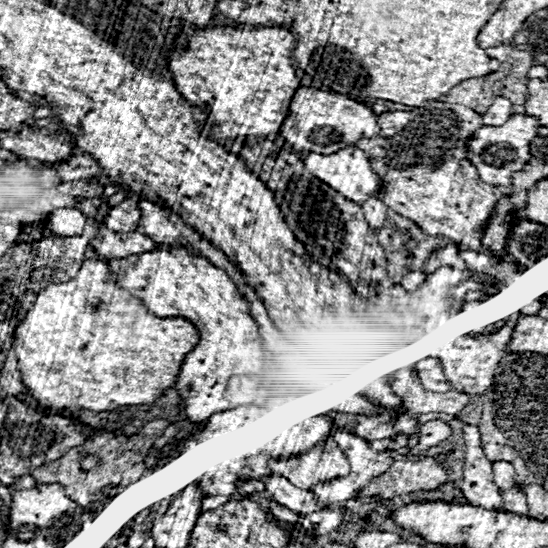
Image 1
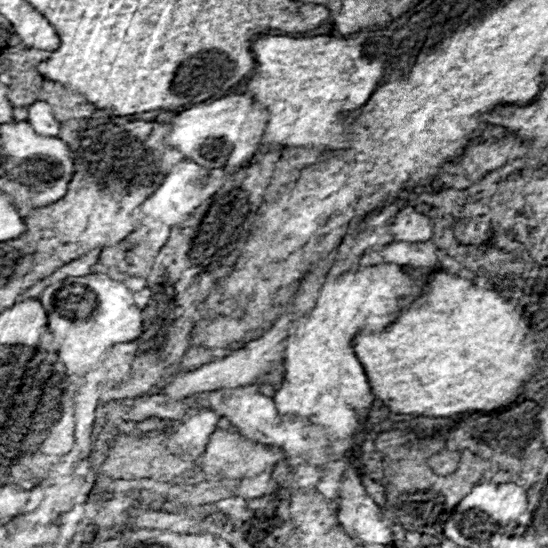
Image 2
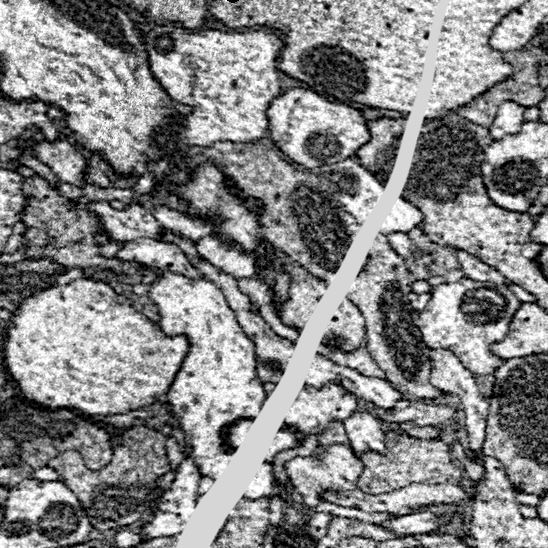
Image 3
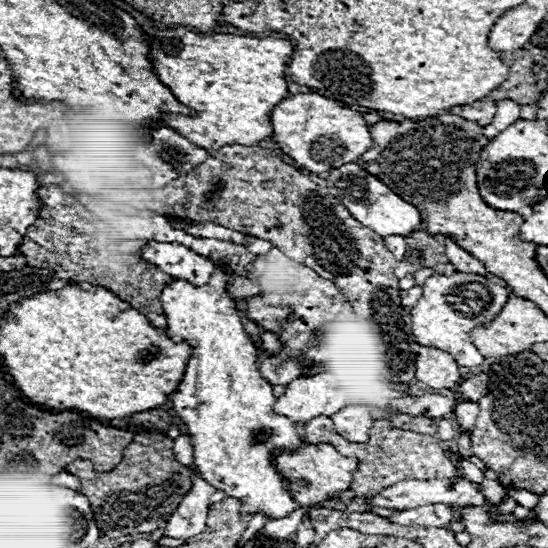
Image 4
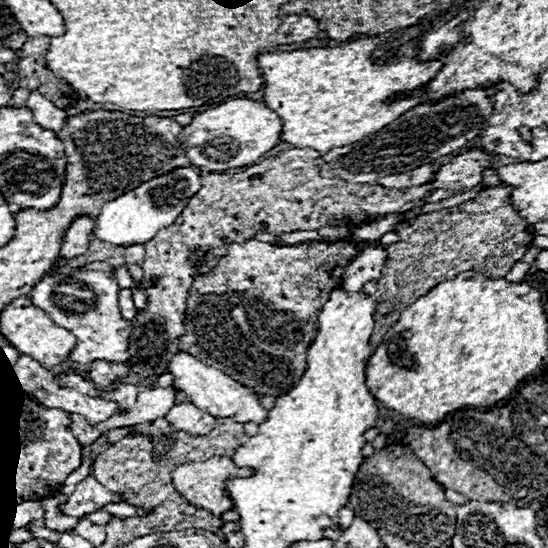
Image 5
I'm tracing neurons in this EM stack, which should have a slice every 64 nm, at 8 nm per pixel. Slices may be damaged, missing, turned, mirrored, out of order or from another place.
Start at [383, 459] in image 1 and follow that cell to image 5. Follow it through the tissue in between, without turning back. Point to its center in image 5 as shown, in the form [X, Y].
[184, 417]

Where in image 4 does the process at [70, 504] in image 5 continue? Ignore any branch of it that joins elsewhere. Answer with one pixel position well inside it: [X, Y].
[410, 494]

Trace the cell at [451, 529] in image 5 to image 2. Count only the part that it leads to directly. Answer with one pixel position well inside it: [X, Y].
[406, 463]

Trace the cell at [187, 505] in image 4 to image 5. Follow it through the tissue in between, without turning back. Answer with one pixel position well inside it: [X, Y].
[360, 537]

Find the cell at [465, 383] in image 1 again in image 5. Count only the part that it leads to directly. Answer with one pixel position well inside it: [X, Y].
[86, 306]

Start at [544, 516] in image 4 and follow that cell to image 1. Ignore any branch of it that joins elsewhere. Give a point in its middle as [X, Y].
[541, 505]

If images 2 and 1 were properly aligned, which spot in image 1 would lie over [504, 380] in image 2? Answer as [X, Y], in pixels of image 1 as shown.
[37, 376]

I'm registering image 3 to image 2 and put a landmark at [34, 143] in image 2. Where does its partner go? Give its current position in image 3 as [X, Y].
[518, 145]

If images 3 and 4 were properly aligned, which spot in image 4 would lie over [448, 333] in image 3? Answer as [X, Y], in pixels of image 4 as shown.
[436, 328]

